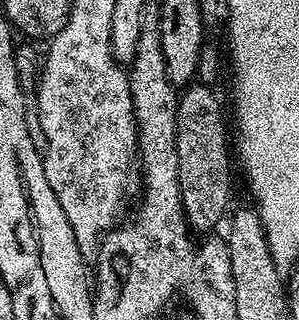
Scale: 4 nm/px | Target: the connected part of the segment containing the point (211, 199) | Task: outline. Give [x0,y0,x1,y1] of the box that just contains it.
[177,82,232,234]

